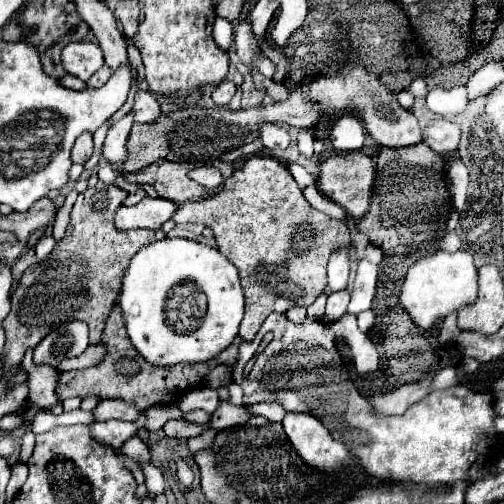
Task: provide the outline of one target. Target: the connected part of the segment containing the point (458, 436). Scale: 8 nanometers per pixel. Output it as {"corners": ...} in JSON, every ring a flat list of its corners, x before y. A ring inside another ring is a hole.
{"corners":[[271,314,263,322,261,332,273,332,275,338,255,358,251,376,245,380,241,372,233,370,235,382,243,388,243,404,279,402,287,412,313,414,337,440,343,440,347,448,359,456,361,466,371,476,425,484,453,484,469,478,469,468,477,458,491,458,493,452,497,454,501,450,495,430,495,398,490,391,475,392,459,384,427,394,403,416,377,418,371,414,369,400,357,392,347,362,341,362,351,360,351,356,377,356,375,344,357,328,355,316,343,316,333,324,311,318,303,324,293,324,283,314],[315,386,331,388,313,390]]}

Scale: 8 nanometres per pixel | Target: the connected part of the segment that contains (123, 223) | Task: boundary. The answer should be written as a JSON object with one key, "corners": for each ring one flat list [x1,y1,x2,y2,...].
{"corners":[[145,196,139,204,127,208,121,206,115,212,115,226,119,230,133,230,133,228,147,228,159,230,179,208,179,204,163,198,149,198]]}

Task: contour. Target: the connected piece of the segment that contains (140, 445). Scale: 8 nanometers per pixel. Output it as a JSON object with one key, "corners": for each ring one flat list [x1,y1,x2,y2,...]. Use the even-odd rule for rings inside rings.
{"corners":[[133,436,129,438,127,442,123,442,123,446,119,448,119,452,123,456,129,456,131,460,135,462,151,462,149,458,149,448,145,446,145,442,139,438,139,436]]}

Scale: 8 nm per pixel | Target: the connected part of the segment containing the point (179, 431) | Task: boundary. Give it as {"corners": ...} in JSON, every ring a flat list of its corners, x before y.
{"corners":[[169,420,163,426,163,432,171,438,193,438,193,436,199,436,203,430,205,430,205,426,197,426,187,420]]}

